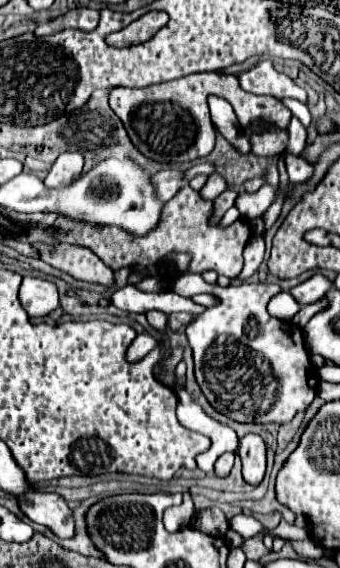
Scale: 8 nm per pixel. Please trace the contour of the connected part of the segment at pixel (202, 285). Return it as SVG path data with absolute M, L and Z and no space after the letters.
M183 275L171 282L170 289L184 297L199 293L213 293L221 299L219 305L209 307L187 327L187 339L195 359L195 379L207 401L223 415L239 423L289 423L297 413L305 411L313 399L319 377L310 355L301 341L301 329L283 323L267 313L269 299L279 291L269 283L243 283L243 285L207 285L201 275Z

